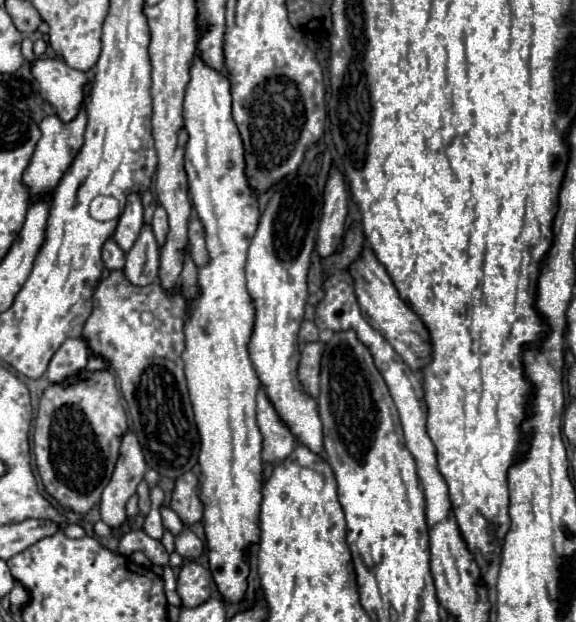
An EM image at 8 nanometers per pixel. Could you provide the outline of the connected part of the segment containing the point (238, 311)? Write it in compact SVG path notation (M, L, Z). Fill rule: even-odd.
M198 56L192 62L186 88L184 126L190 134L184 156L188 188L206 228L210 264L198 270L202 294L190 304L182 360L202 442L198 464L202 470L200 496L204 500L210 570L220 594L230 602L240 602L250 570L244 548L258 542L262 502L262 436L256 426L256 392L260 382L246 348L254 326L254 306L244 278L246 254L258 228L260 212L244 176L244 146L232 120L228 76L208 68Z

